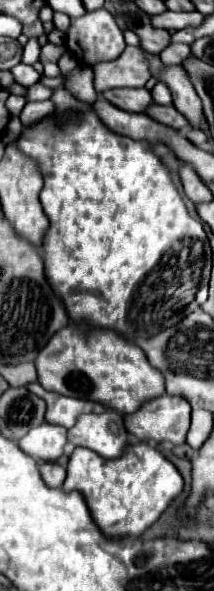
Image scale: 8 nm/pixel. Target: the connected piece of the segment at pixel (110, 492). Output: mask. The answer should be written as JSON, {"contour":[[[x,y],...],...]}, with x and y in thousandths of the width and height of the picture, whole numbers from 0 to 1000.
{"contour":[[[668,748],[603,751],[584,768],[537,778],[491,778],[416,758],[350,758],[313,785],[313,809],[294,816],[294,829],[304,832],[360,829],[388,836],[435,883],[500,910],[584,910],[584,907],[650,910],[762,870],[762,863],[799,853],[799,846],[855,829],[855,809],[752,765]]]}

